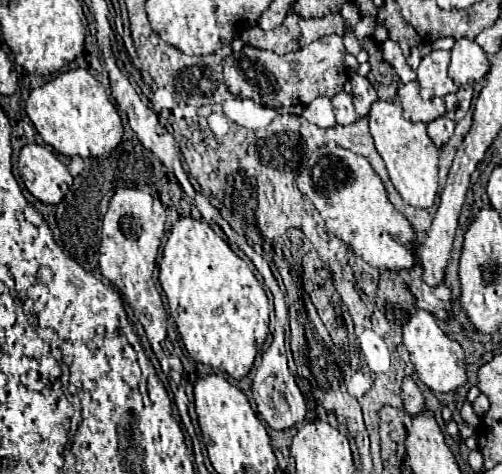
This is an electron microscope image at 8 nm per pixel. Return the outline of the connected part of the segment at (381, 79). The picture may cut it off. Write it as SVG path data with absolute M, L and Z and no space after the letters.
M365 38L361 42L361 46L369 52L369 64L371 64L371 72L367 74L367 80L371 82L371 86L377 90L379 100L395 100L397 96L397 86L399 86L399 76L395 72L393 66L389 66L383 60L381 54L381 44L375 42L373 38Z

